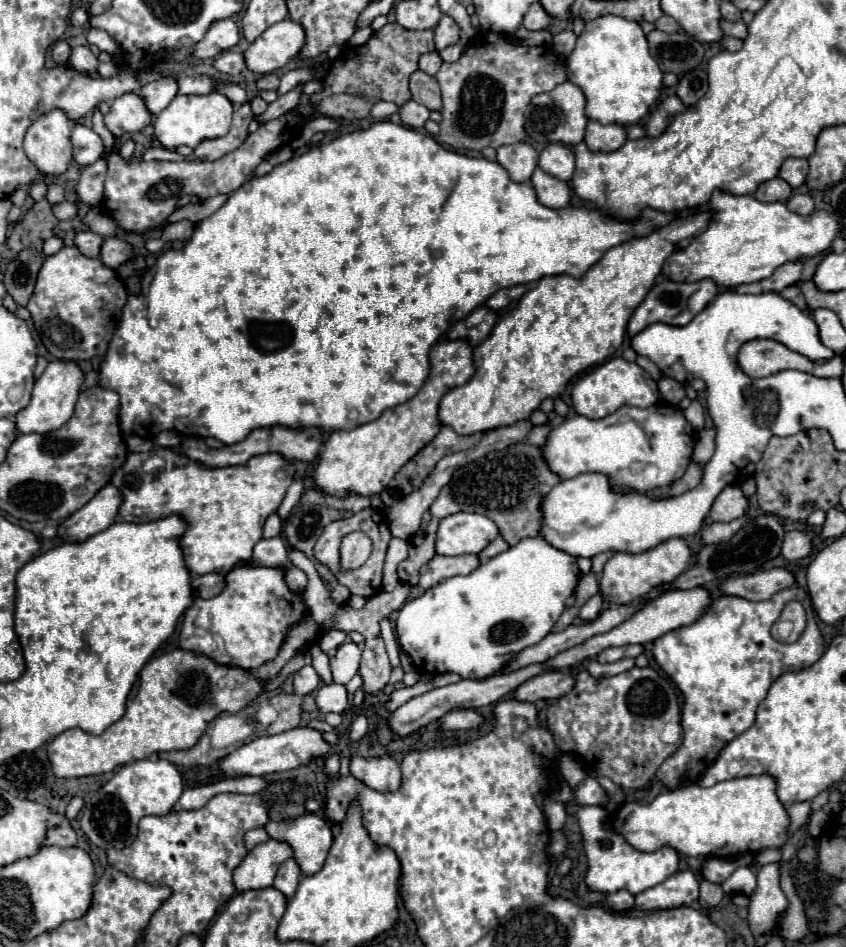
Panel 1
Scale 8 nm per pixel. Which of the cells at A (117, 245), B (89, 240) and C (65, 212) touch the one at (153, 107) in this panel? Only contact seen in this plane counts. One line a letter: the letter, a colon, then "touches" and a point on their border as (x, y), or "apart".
A: apart
B: apart
C: apart

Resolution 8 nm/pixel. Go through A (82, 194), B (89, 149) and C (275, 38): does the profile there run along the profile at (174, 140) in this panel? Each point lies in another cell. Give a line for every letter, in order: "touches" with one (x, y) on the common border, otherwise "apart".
A: apart
B: apart
C: apart

